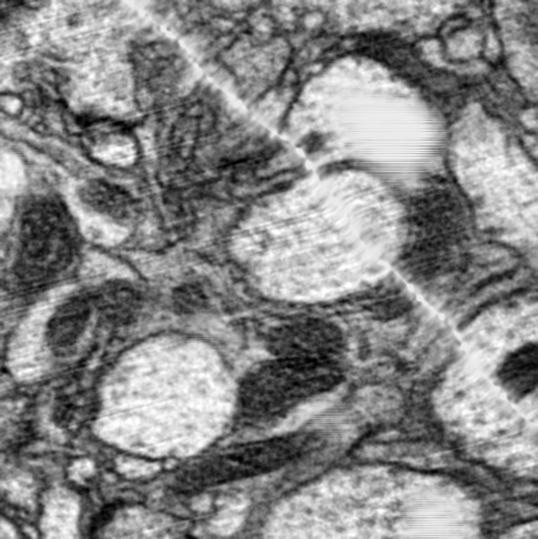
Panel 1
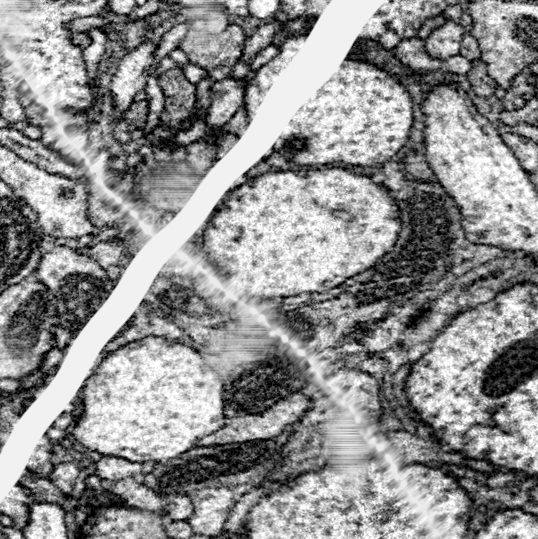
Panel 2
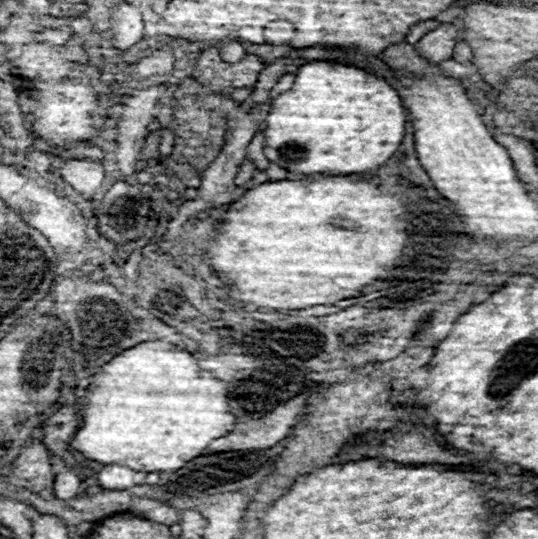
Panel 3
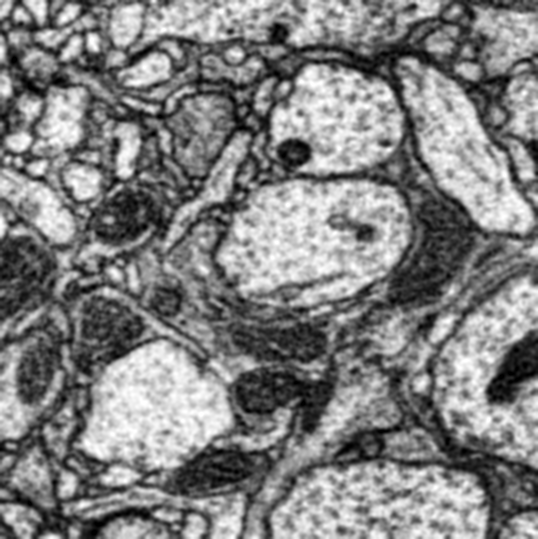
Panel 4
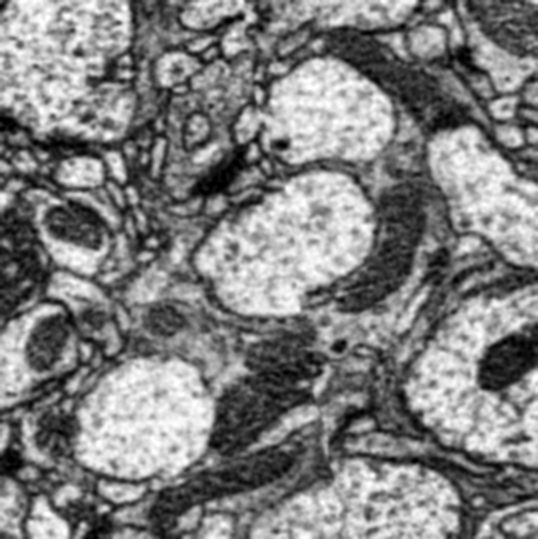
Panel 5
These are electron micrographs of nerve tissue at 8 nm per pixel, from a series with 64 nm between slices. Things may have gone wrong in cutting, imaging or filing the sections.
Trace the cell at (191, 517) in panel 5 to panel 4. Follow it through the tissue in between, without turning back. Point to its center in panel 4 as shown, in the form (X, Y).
(195, 527)

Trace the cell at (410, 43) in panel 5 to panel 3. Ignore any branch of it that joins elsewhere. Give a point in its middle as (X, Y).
(437, 46)

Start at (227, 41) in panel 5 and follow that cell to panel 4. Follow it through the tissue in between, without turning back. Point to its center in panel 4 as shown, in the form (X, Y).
(234, 55)

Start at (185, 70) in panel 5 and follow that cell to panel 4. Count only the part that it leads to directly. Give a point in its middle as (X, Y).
(130, 134)

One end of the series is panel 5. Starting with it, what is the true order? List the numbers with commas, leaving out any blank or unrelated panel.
5, 1, 2, 3, 4

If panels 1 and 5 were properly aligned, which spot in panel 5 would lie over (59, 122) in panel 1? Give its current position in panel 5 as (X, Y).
(26, 149)

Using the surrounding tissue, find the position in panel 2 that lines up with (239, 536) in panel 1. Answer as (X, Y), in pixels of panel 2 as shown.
(217, 535)

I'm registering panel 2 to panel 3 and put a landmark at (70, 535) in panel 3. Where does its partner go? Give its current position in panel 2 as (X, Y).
(68, 525)

